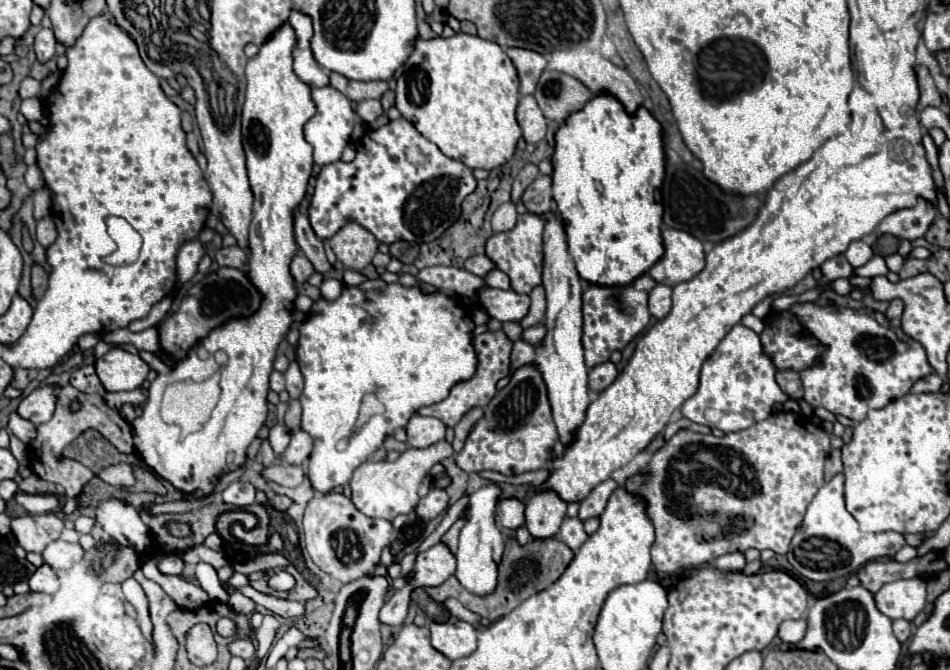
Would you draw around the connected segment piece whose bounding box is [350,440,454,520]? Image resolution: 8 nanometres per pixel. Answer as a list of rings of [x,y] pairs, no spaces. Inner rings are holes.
[[[440,440],[428,448],[422,448],[422,450],[408,448],[394,462],[366,460],[354,470],[354,476],[350,480],[352,502],[356,504],[356,508],[360,512],[364,512],[366,516],[372,516],[372,518],[394,520],[398,514],[408,514],[418,504],[418,488],[420,488],[422,478],[430,472],[430,468],[436,462],[446,460],[452,454],[454,454],[452,446],[446,440]]]

